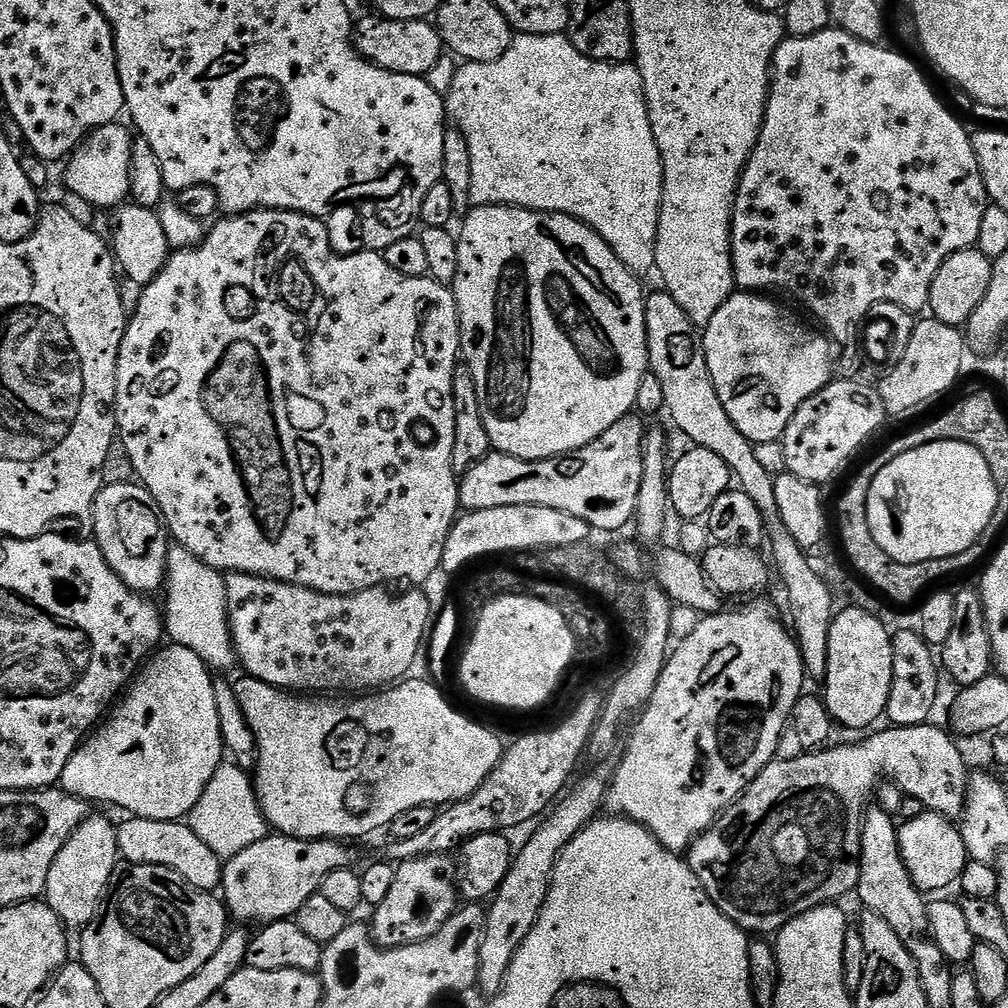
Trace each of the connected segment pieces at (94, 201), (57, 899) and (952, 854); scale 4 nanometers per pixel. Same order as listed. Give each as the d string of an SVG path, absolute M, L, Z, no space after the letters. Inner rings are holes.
M113 122L96 128L81 141L67 161L64 182L78 198L98 208L107 210L119 207L128 197L129 166L134 136L123 123Z
M90 814L70 834L66 846L62 846L62 850L58 850L58 858L54 858L54 866L50 866L50 874L46 878L44 896L46 902L54 910L54 914L58 914L58 918L64 923L65 929L83 929L84 925L90 923L96 916L96 912L100 908L100 901L104 899L104 894L108 891L110 878L121 859L116 829L117 825L111 824L106 817Z
M927 810L921 811L921 816L916 816L913 820L908 820L899 825L897 842L900 845L902 862L905 863L906 870L909 871L909 876L917 885L920 891L924 894L936 892L932 894L940 894L943 888L948 888L959 881L962 870L967 866L970 859L966 850L966 842L962 842L962 834L959 827L949 817L940 816L936 812Z

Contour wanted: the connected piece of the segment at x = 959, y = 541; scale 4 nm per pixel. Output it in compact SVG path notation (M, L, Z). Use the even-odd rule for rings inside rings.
M939 440L923 444L914 450L906 450L906 454L898 454L898 458L894 458L894 462L886 462L886 466L882 466L882 470L878 470L878 474L870 486L870 494L866 502L866 518L870 522L870 534L874 534L874 542L878 542L878 546L882 546L882 550L886 550L886 554L890 554L890 558L894 558L894 562L917 564L918 562L934 562L934 558L954 558L958 554L962 554L962 550L970 550L970 546L974 546L974 542L978 542L982 530L986 530L986 526L990 526L990 518L994 518L994 510L998 506L999 493L1000 487L994 482L994 474L990 474L990 466L986 466L986 458L982 458L982 454L974 446L953 440Z

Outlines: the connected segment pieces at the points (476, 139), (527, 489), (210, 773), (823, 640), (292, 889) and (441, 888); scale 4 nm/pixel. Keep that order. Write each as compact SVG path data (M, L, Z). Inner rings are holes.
M516 34L502 58L494 62L464 62L452 76L446 91L446 116L456 129L466 138L470 146L470 201L473 205L505 204L511 208L525 208L535 212L557 212L581 220L590 226L614 250L617 258L631 272L643 274L656 267L656 239L658 238L658 218L664 197L664 167L654 142L654 130L650 130L648 107L644 101L644 87L640 72L632 62L609 62L591 60L574 47L567 35L554 34Z
M636 414L623 416L606 434L594 442L582 446L576 452L545 460L523 460L508 456L505 452L489 451L468 472L459 477L460 507L465 513L478 510L494 510L498 506L550 506L550 510L566 510L574 518L582 518L593 529L616 532L623 524L631 525L636 515L638 486L642 482L642 450L646 425Z
M168 644L161 647L149 659L137 673L133 684L127 689L123 698L115 705L115 708L109 713L109 716L103 721L103 724L91 733L85 741L76 749L70 761L66 764L66 769L60 775L59 787L61 791L70 793L80 800L86 800L89 803L106 802L118 806L126 811L129 815L141 820L150 821L174 821L185 819L189 812L192 812L201 797L202 791L206 790L210 778L214 776L224 760L225 750L221 738L221 727L218 719L217 703L214 699L213 675L209 674L210 668L205 660L190 650L189 647L178 646L177 644Z
M663 290L647 293L644 313L648 335L648 366L651 375L656 375L664 408L669 418L676 423L677 430L686 439L692 440L688 442L698 448L714 450L714 454L718 454L718 458L728 464L739 491L745 492L754 506L758 506L764 519L766 540L772 548L772 564L786 590L788 612L792 620L790 628L802 654L804 671L809 679L821 681L829 664L829 630L836 610L835 597L823 575L810 564L803 548L791 537L790 530L786 530L778 514L778 498L774 498L773 473L768 473L767 466L756 453L759 451L739 432L726 414L726 406L722 406L722 398L718 398L718 390L714 390L714 382L710 378L701 329L696 327L686 310L674 302L672 295Z
M269 834L262 842L254 842L254 846L246 846L246 850L227 857L222 899L229 917L255 926L295 917L302 902L319 893L326 874L353 863L348 848L351 847L347 843L338 840L299 840L293 836Z
M451 855L419 856L413 860L401 860L395 865L394 883L386 898L375 905L376 912L370 919L372 939L379 948L401 948L404 944L416 944L428 940L446 921L458 911L458 864Z

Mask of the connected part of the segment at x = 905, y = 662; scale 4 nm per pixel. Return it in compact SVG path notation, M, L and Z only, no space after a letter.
M902 630L892 633L892 653L894 654L894 678L890 686L887 723L897 728L929 723L933 719L932 711L936 708L936 691L940 688L941 676L933 645L926 643L917 631Z

